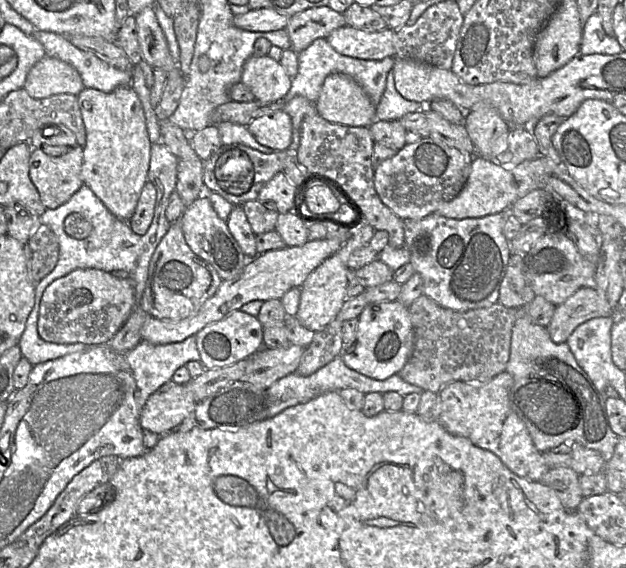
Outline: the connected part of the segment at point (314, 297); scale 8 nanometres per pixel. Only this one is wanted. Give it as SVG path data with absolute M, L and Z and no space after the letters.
M363 213L361 224L349 234L348 239L341 248L323 261L304 281L300 287L300 304L298 312L295 315L303 327L315 333L320 332L336 318L346 300L346 289L350 273L347 261L353 251L362 246L369 245L368 243L373 237L374 232L374 228L365 221Z

